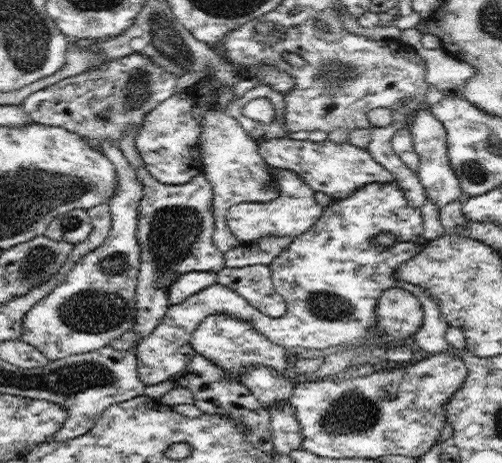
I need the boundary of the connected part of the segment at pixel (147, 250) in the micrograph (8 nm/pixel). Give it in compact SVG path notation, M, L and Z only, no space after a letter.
M136 130L124 134L120 150L135 169L143 185L143 196L139 203L137 240L141 247L136 301L137 316L133 329L138 334L137 345L148 337L162 321L171 304L168 297L170 285L177 277L188 272L218 273L225 265L223 253L215 246L213 233L215 219L212 211L212 184L203 173L182 185L166 185L154 179L145 168L144 160L136 149Z

